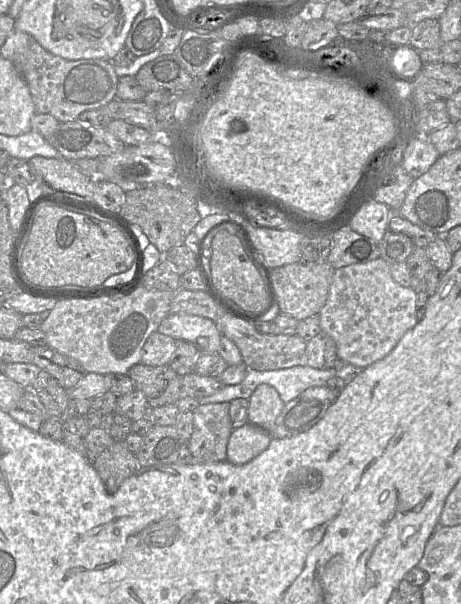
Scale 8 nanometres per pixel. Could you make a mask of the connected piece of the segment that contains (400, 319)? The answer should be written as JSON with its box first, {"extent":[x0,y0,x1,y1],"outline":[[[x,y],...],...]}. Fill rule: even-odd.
{"extent":[319,257,417,369],"outline":[[[381,257],[335,269],[328,299],[319,312],[321,331],[333,338],[345,363],[364,369],[383,359],[417,323],[417,293],[397,284]]]}

